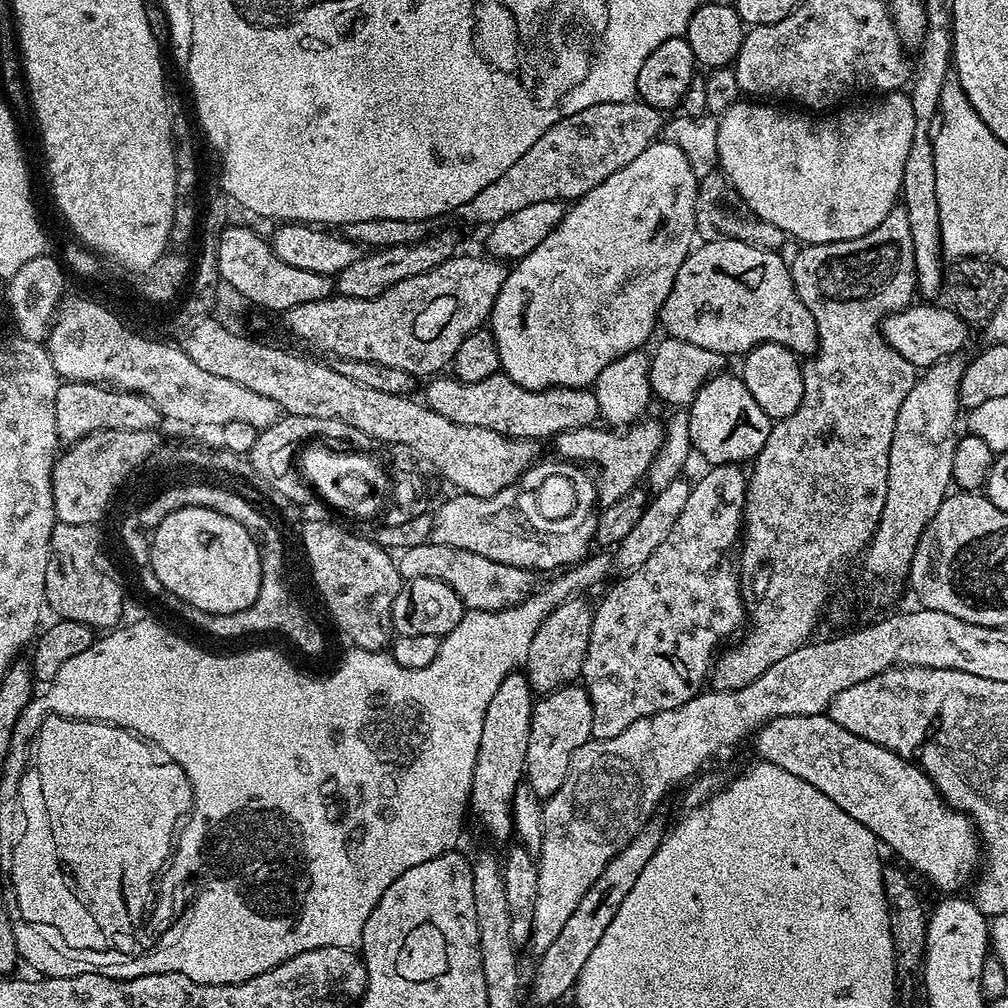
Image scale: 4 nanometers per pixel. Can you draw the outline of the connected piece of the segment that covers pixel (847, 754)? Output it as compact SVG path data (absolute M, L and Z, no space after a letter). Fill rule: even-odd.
M827 714L774 718L755 730L755 738L757 757L763 763L778 766L786 774L810 782L814 790L822 790L834 806L842 806L854 822L862 822L873 832L887 851L897 852L913 873L921 872L944 892L940 894L956 894L969 887L982 860L976 826L965 812L951 808L941 798L920 765L850 734Z

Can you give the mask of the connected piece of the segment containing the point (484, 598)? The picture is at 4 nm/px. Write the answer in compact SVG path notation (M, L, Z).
M431 542L403 549L396 561L401 579L405 581L416 578L440 579L446 586L453 588L465 609L468 610L497 612L509 608L511 604L519 604L524 597L531 596L538 584L537 577L533 573L522 570L518 566L490 562L490 558L482 558L482 554Z

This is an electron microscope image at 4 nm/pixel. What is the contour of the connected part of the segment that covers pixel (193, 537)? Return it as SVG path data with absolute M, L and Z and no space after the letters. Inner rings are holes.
M198 506L178 509L166 514L161 524L151 529L150 537L149 562L158 582L171 594L182 598L183 602L221 616L246 610L258 598L262 582L260 546L255 536L247 532L241 524L234 522L234 518L226 518L226 514L218 514L218 510Z

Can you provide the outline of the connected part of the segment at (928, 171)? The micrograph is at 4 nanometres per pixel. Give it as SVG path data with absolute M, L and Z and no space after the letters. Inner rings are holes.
M916 140L916 144L910 142L910 154L906 154L906 167L902 169L900 200L903 201L903 208L908 211L910 230L914 238L916 287L921 297L935 297L932 295L935 292L939 293L944 286L946 257L943 248L940 247L938 189L934 182L934 150L932 149L932 140Z

